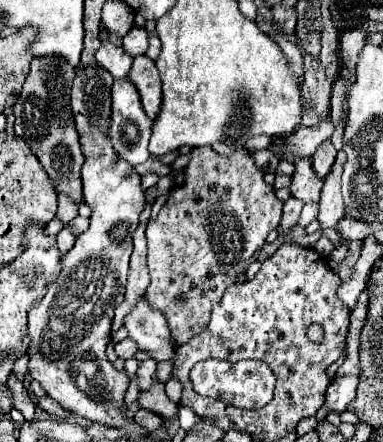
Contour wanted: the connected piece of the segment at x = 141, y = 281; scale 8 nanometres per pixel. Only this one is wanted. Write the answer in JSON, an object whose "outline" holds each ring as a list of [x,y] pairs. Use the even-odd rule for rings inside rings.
{"outline":[[[141,224],[133,234],[133,254],[131,254],[131,266],[129,266],[129,278],[125,288],[125,298],[115,310],[113,328],[111,332],[117,332],[123,326],[123,318],[127,312],[131,312],[139,298],[145,294],[145,288],[149,286],[149,272],[147,272],[147,240],[145,240],[145,224]]]}

